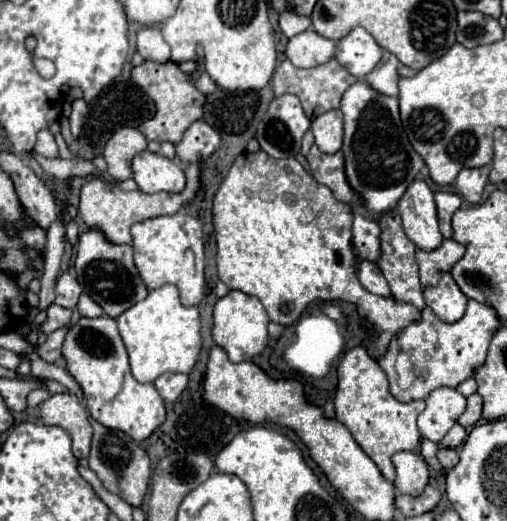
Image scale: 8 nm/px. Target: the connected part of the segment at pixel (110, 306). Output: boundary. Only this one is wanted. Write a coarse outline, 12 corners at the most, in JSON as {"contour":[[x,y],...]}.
{"contour":[[99,228],[79,236],[73,268],[111,318],[147,296],[133,246]]}

